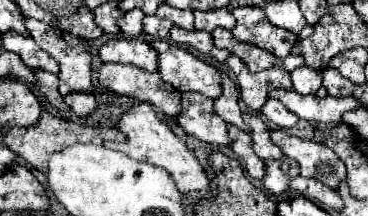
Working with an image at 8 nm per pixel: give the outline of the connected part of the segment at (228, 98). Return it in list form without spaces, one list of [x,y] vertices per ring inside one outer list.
[[[222,73],[222,95],[214,99],[214,113],[222,117],[226,123],[232,123],[240,127],[242,131],[248,131],[240,113],[240,105],[238,105],[238,89],[226,73]]]

